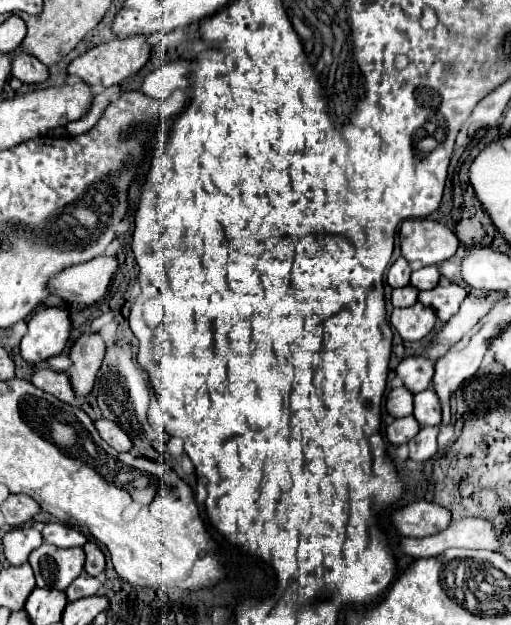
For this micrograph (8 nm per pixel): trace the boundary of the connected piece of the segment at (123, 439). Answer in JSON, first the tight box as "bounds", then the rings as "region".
{"bounds":[94,419,132,453],"region":[[[98,419],[94,425],[96,425],[100,437],[102,437],[112,449],[116,449],[118,453],[126,453],[126,451],[132,449],[132,441],[130,441],[128,433],[124,433],[114,421],[110,421],[110,419]]]}

